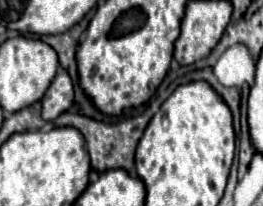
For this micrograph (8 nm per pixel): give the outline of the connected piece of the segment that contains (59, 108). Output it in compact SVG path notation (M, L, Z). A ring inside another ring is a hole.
M58 69L52 85L42 97L42 117L54 121L58 115L68 111L74 103L74 87L66 69Z

